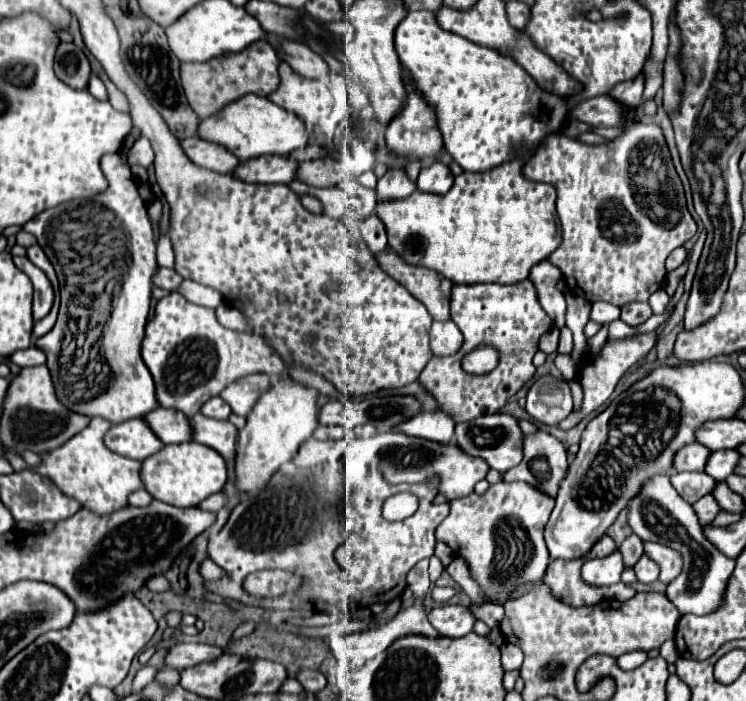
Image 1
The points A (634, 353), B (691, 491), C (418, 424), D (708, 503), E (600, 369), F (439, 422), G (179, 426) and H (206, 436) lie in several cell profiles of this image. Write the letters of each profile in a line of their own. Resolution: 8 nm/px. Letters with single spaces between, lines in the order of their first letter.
A E
B
C F
D
G
H

